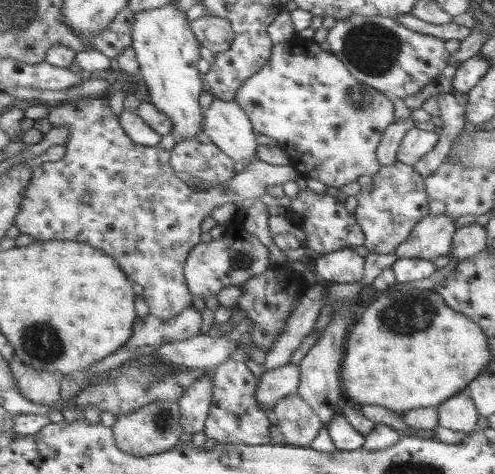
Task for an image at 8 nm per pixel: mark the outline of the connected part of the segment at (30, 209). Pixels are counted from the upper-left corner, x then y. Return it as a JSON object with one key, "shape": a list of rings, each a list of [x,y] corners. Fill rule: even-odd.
{"shape":[[[91,95],[86,99],[57,104],[49,108],[49,122],[67,130],[66,153],[61,160],[43,162],[34,167],[22,208],[16,217],[16,227],[21,233],[36,240],[71,240],[92,244],[117,260],[128,278],[142,286],[149,313],[164,320],[172,320],[193,305],[193,294],[185,277],[185,263],[189,251],[201,243],[202,225],[217,207],[231,201],[249,203],[266,194],[269,185],[283,185],[295,181],[301,174],[289,165],[273,165],[257,160],[240,168],[226,186],[201,189],[182,176],[172,166],[172,152],[161,147],[135,143],[124,130],[120,117],[115,117],[108,100]]]}

